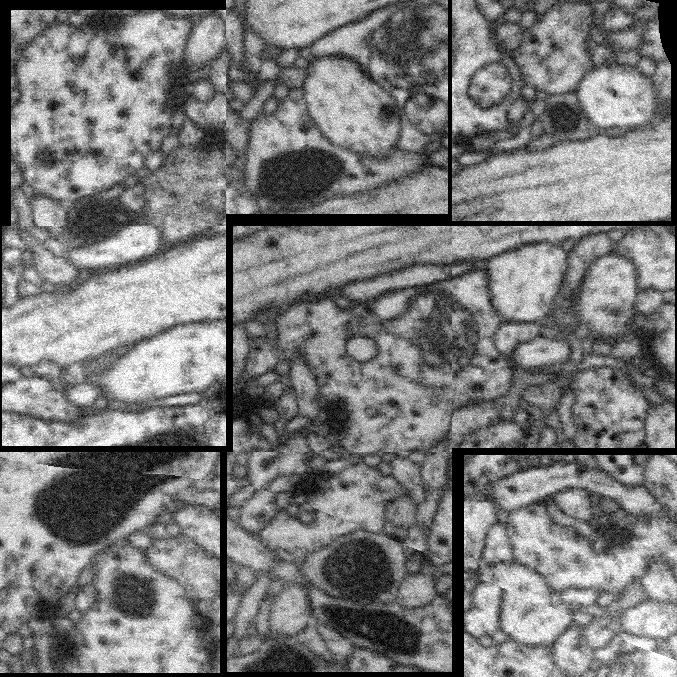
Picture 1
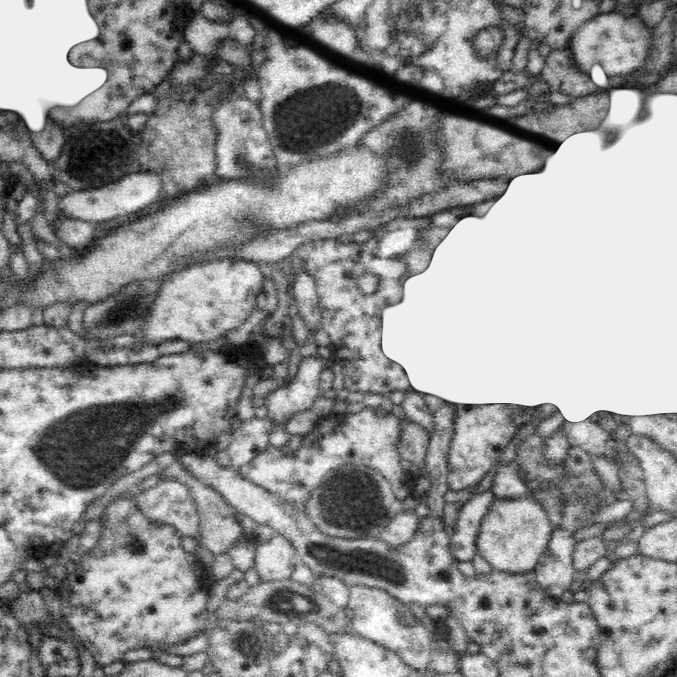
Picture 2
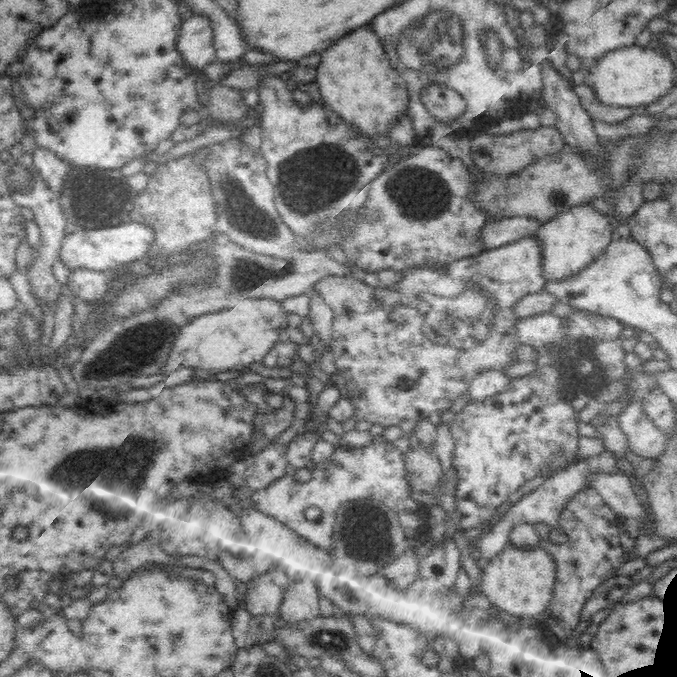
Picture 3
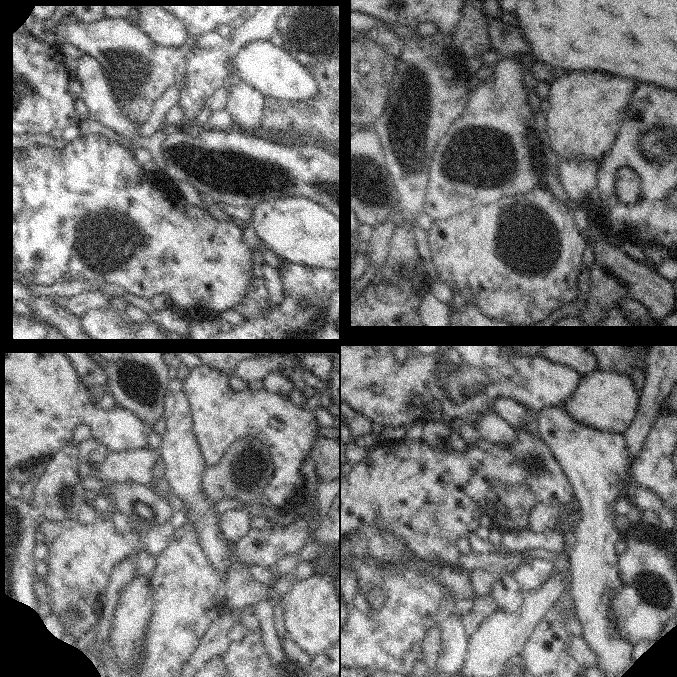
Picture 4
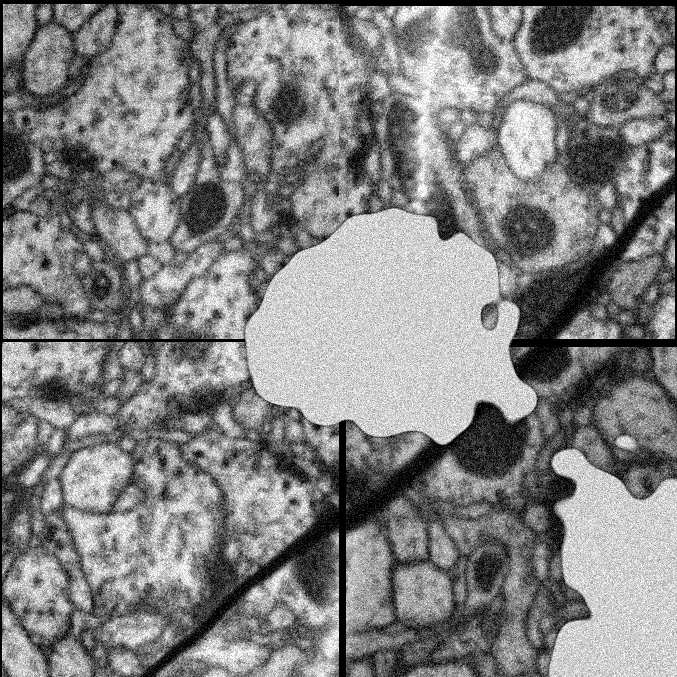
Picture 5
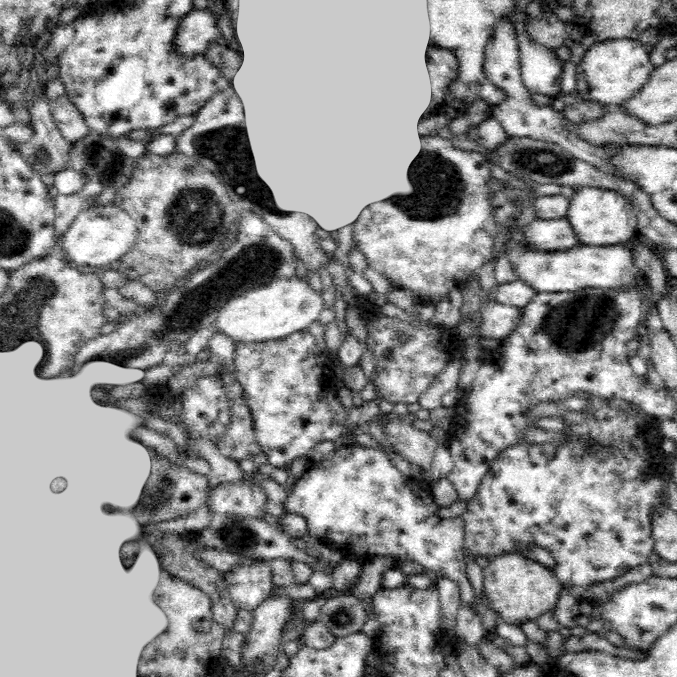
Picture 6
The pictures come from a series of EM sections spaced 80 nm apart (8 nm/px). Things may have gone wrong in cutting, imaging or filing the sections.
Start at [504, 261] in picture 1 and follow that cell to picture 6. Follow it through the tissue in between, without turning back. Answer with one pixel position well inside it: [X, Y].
[601, 217]

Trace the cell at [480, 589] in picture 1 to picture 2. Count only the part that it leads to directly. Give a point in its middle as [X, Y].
[462, 545]

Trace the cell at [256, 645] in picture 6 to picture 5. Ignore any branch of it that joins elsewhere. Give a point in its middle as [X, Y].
[116, 226]

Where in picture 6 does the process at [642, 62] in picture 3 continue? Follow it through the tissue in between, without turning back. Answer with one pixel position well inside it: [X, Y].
[611, 72]

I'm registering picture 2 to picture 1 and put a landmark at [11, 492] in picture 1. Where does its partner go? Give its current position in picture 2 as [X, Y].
[6, 438]

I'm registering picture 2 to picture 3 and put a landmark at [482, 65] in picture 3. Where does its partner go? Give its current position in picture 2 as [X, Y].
[457, 37]

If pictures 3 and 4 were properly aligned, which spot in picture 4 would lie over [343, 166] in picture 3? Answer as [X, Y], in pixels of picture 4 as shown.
[510, 168]

